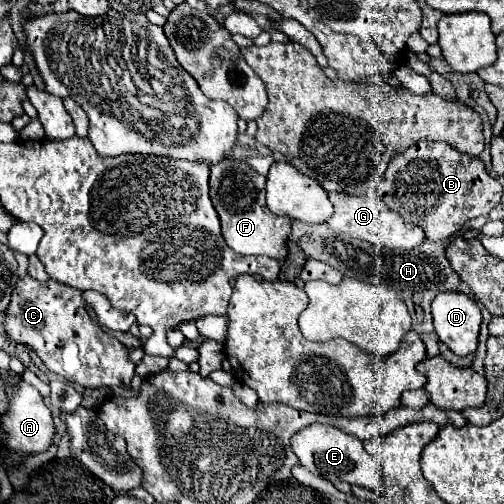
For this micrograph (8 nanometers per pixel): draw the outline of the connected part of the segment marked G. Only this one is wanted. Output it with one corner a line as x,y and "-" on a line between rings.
328,193
328,197
334,205
334,215
328,219
328,225
332,225
332,229
340,233
348,233
356,239
364,239
378,247
390,247
390,249
412,249
426,239
426,233
420,227
406,223
396,211
388,209
376,195

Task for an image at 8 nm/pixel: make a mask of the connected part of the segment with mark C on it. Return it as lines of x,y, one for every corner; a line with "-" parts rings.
26,275
16,283
4,327
16,343
32,347
44,365
66,381
92,389
130,385
136,365
128,359
126,347
118,339
110,337
84,307
82,291
52,279
48,283
40,283

